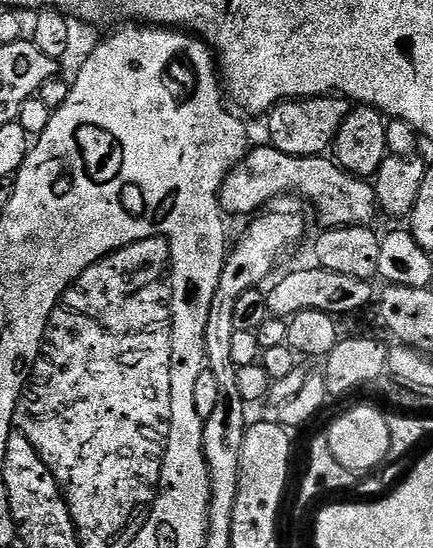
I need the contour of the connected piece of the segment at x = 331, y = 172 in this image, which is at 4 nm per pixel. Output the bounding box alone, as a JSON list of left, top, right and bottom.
[218,143,376,230]

